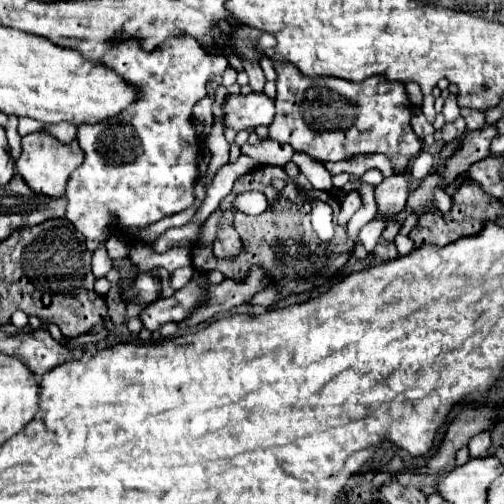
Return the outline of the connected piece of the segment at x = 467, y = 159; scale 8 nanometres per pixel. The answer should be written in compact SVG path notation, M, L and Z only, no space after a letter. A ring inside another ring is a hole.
M485 125L485 127L479 129L479 131L467 133L467 137L465 137L463 145L459 147L459 151L457 151L443 167L439 167L439 171L441 171L443 177L445 177L445 183L455 181L455 179L457 179L459 175L463 175L473 163L489 157L489 155L491 155L491 149L489 149L491 139L497 137L497 135L499 135L499 131L497 131L495 125Z

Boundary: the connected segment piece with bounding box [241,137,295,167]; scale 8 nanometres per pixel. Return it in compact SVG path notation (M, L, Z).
M265 139L263 143L257 145L243 145L241 153L247 157L253 157L260 165L285 165L287 161L291 161L291 155L295 153L291 149L291 145L273 141L273 139Z

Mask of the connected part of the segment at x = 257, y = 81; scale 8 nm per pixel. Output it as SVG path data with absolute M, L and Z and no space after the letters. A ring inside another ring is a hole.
M243 61L243 67L245 67L247 75L249 75L249 87L251 87L255 93L263 91L263 85L265 85L265 75L263 75L263 71L261 71L259 63L249 63L249 61Z

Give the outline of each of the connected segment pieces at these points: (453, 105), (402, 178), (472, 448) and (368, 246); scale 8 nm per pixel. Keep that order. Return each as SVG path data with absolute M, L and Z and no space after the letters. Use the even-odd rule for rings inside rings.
M449 95L445 99L443 115L445 115L445 121L455 121L459 117L459 105L457 105L457 97L455 95Z
M407 169L383 179L383 183L379 183L375 189L375 201L379 211L389 211L389 213L401 211L405 207L409 187L411 183Z
M483 431L469 441L469 455L471 457L485 457L485 455L489 455L489 447L491 447L491 437L487 431Z
M371 221L371 223L367 223L361 229L359 238L368 253L373 253L381 237L381 231L383 231L383 227L385 227L385 223Z

